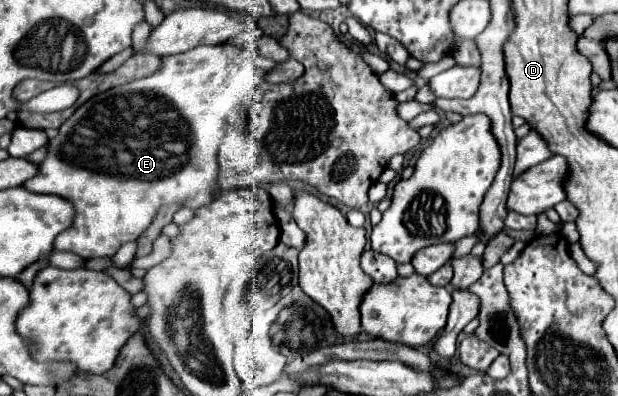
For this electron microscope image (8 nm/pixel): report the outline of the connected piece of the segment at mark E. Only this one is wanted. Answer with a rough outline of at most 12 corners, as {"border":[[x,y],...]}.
{"border":[[203,45],[93,96],[23,186],[57,250],[115,256],[209,204],[257,49]]}

